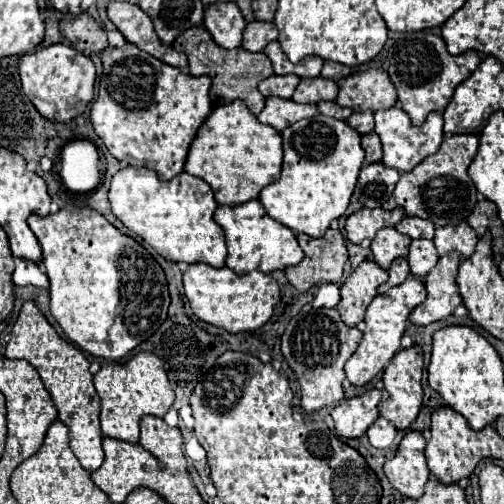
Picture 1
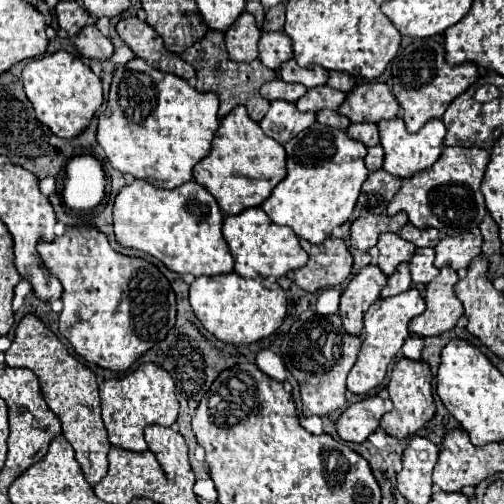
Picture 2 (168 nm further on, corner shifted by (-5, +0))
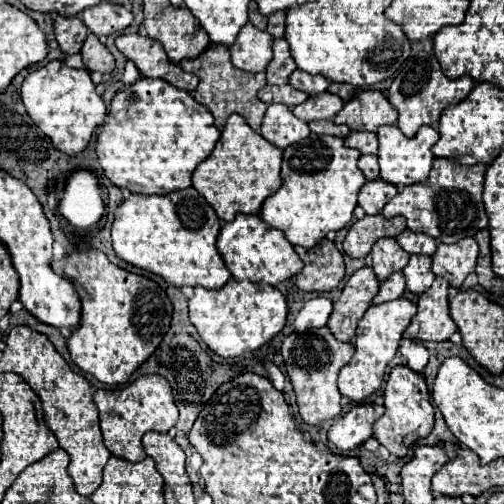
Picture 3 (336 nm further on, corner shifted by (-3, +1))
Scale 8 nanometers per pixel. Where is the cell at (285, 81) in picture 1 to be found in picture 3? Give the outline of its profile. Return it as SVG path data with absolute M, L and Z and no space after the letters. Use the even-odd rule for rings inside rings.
M266 85L264 89L260 89L258 97L270 105L270 103L284 103L288 107L296 107L298 103L308 99L308 93L294 89L292 85Z

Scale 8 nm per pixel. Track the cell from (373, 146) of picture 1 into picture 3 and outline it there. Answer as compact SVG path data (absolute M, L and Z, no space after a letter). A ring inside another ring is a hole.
M362 155L358 161L358 167L362 169L362 173L368 181L378 177L378 157L376 155Z

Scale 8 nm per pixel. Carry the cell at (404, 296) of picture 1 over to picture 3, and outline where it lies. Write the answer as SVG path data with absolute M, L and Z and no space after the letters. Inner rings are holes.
M406 297L380 303L380 305L370 305L370 309L364 313L364 317L358 323L358 333L356 333L356 353L350 359L346 367L342 367L340 377L338 377L338 389L342 395L346 395L352 401L362 401L370 397L384 381L386 365L392 361L392 357L398 351L400 339L412 317L416 315L418 307L408 301Z

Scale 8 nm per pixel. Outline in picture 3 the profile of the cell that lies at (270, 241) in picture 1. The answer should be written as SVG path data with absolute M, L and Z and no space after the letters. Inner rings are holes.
M238 213L232 221L228 221L218 235L218 251L230 269L234 279L250 279L252 283L270 283L278 285L294 277L302 269L302 259L294 251L294 245L286 239L280 229L274 229L264 223L260 215L244 215Z

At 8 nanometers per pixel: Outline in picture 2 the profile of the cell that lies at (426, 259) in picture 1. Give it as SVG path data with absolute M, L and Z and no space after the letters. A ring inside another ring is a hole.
M416 248L408 266L414 284L430 284L438 276L438 268L434 266L434 248Z

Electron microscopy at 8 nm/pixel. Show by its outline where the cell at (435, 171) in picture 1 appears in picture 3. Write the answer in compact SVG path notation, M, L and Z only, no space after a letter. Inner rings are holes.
M436 157L430 177L422 183L404 185L398 195L392 197L382 209L384 217L404 215L408 219L408 229L414 233L432 235L440 243L456 243L464 237L474 237L480 229L488 227L488 215L482 203L482 181L486 165L460 165L446 157Z

